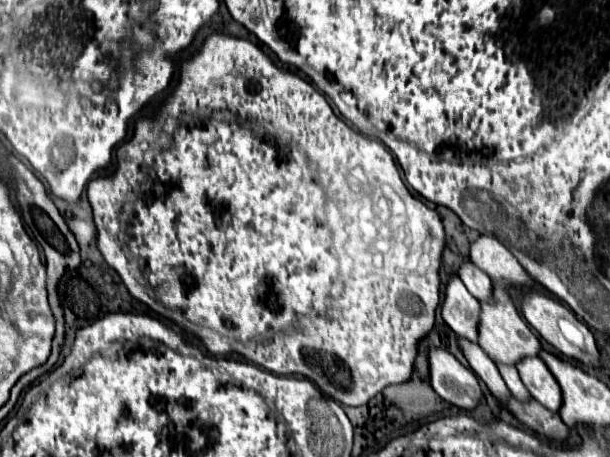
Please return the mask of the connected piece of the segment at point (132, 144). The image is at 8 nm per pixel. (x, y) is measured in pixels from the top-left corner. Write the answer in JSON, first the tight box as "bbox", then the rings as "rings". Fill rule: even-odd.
{"bbox":[86,32,444,405],"rings":[[[213,32],[206,39],[200,53],[196,53],[190,61],[182,63],[180,83],[174,89],[174,93],[166,99],[160,113],[158,109],[153,118],[138,118],[135,122],[134,139],[124,143],[118,149],[116,157],[118,157],[118,167],[116,167],[114,175],[98,177],[98,179],[90,181],[86,195],[94,209],[94,223],[98,229],[98,237],[96,237],[98,249],[102,251],[106,263],[120,273],[124,285],[128,287],[128,291],[132,293],[134,299],[146,303],[150,309],[154,309],[162,317],[174,321],[182,331],[198,335],[202,339],[204,347],[212,355],[226,355],[230,351],[236,351],[236,353],[244,355],[246,359],[250,359],[252,363],[256,363],[276,375],[302,375],[302,377],[310,379],[312,383],[316,383],[316,387],[322,393],[330,395],[332,399],[336,399],[342,405],[364,405],[376,393],[380,393],[384,387],[410,379],[412,367],[414,367],[414,357],[416,357],[416,343],[424,335],[428,335],[430,329],[434,327],[434,313],[440,303],[438,269],[440,269],[440,257],[442,257],[442,249],[444,249],[444,227],[442,227],[438,213],[428,209],[420,199],[416,199],[408,191],[408,187],[404,185],[400,171],[394,163],[392,153],[380,141],[360,135],[358,131],[348,127],[342,119],[338,119],[338,115],[334,115],[326,97],[320,91],[316,91],[314,85],[310,85],[308,81],[304,81],[302,77],[298,77],[290,71],[278,69],[250,41]],[[168,125],[176,127],[174,133],[170,133],[174,137],[174,141],[172,141],[172,145],[164,147],[156,155],[156,179],[152,181],[152,187],[148,189],[148,185],[142,183],[142,179],[146,177],[144,153],[156,151],[156,139],[162,133],[166,133]],[[318,171],[322,171],[330,177],[324,191],[314,181]],[[134,191],[138,197],[134,201],[134,209],[130,213],[130,219],[128,219],[128,225],[124,231],[124,240],[130,249],[128,251],[128,249],[124,249],[124,243],[120,241],[120,229],[122,229],[120,209],[124,209],[124,205],[128,201],[126,195],[134,193]],[[130,257],[142,257],[146,261],[148,269],[152,273],[156,273],[158,287],[154,293],[158,299],[150,297],[146,293],[146,287],[140,285],[136,281],[136,277],[130,273],[130,265],[128,265]]]}

